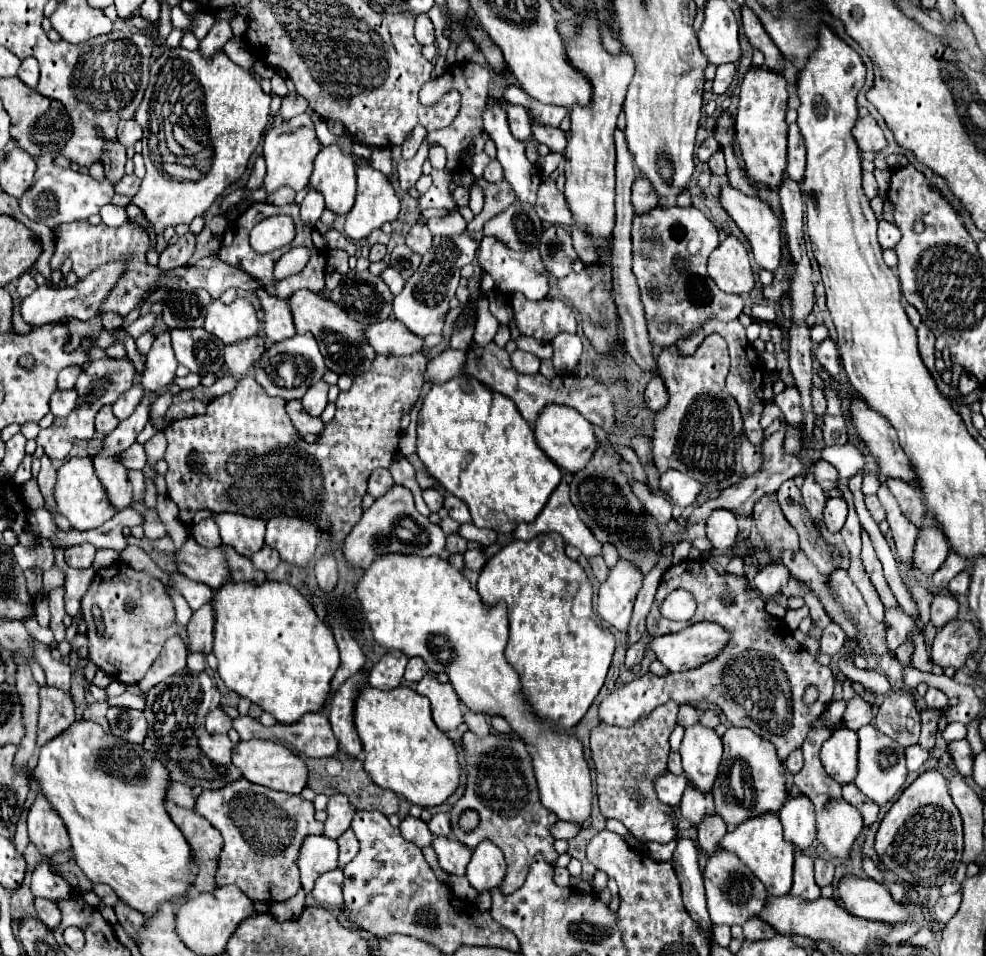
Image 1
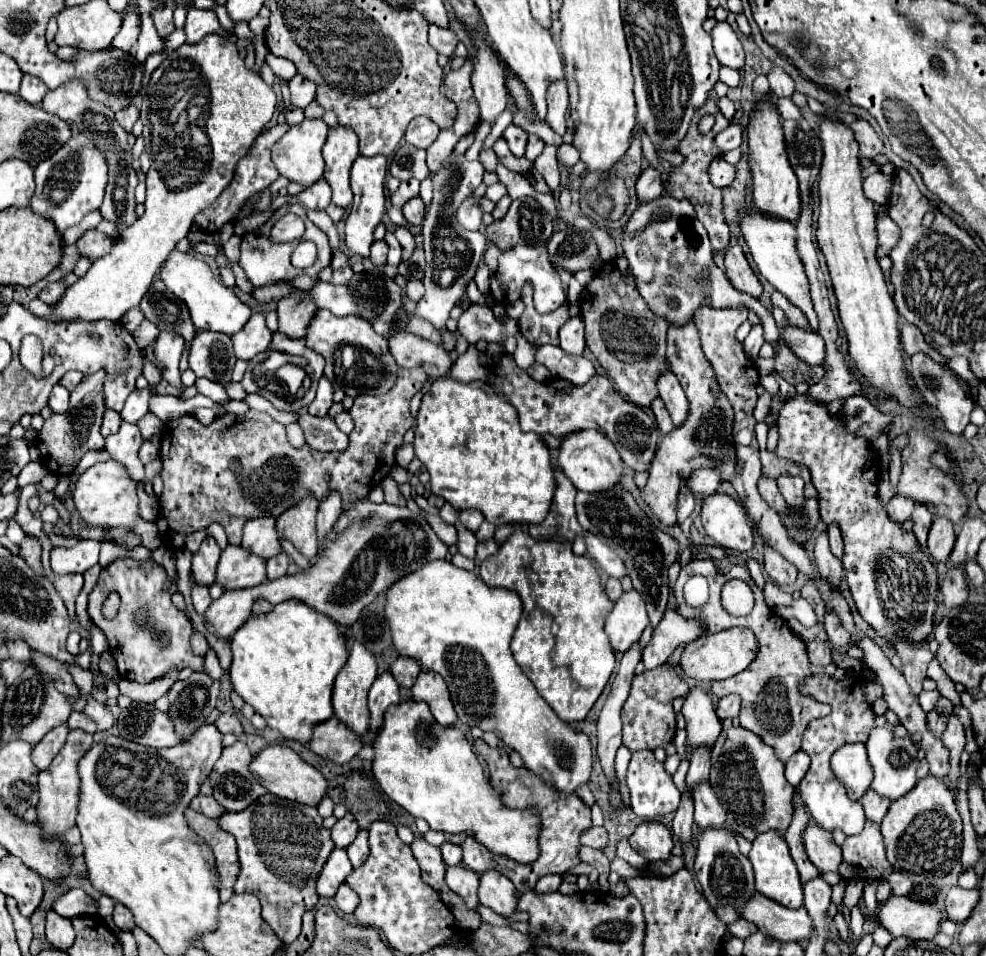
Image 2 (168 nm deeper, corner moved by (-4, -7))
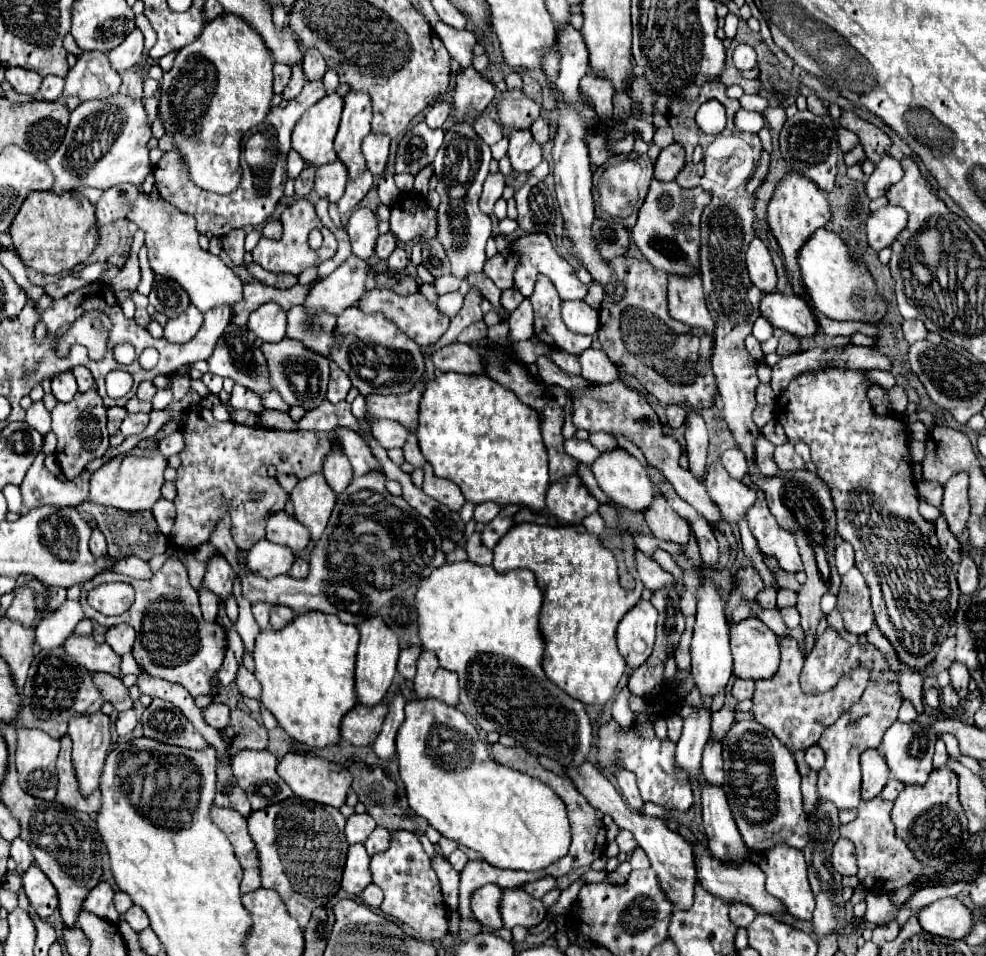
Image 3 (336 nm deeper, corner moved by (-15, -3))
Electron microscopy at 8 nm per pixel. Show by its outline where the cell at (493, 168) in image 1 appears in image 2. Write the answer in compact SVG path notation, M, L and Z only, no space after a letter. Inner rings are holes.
M481 147L479 161L483 163L483 167L485 167L487 171L495 171L495 167L497 167L497 163L499 163L499 159L497 159L493 147Z

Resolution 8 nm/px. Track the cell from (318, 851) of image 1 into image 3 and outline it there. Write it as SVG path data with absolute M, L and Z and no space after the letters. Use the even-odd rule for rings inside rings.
M350 845L344 873L342 873L342 883L340 883L340 887L346 893L358 895L366 885L372 883L368 863L370 863L370 857L368 857L364 845Z

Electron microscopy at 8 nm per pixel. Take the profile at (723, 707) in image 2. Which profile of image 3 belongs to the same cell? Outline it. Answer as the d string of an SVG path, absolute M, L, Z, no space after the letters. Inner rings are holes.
M736 679L732 685L732 697L736 701L746 701L754 695L754 681L750 679Z

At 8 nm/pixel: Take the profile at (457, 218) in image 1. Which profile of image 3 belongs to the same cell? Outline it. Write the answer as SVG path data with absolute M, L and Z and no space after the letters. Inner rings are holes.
M490 173L488 175L488 179L486 179L486 191L480 197L480 209L482 209L482 213L492 215L494 203L502 197L504 187L506 187L506 177L502 173L496 173L496 175Z

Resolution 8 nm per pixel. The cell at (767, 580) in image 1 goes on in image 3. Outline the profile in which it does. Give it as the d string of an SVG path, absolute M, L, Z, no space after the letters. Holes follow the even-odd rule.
M760 493L758 501L752 505L752 509L746 515L748 519L748 527L752 531L752 535L756 537L760 551L774 555L780 563L782 569L790 571L790 573L798 573L802 571L802 559L796 547L796 539L792 537L792 533L784 531L774 515L768 511L768 505Z

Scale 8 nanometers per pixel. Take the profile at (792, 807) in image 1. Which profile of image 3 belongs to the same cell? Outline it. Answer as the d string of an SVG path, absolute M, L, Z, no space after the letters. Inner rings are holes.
M838 839L832 849L832 865L840 875L856 875L856 855L850 839Z

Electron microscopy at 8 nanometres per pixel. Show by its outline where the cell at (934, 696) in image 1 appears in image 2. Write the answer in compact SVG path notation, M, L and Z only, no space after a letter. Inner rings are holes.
M921 691L919 693L919 703L925 713L929 713L933 709L933 705L937 703L937 697L939 697L939 691Z

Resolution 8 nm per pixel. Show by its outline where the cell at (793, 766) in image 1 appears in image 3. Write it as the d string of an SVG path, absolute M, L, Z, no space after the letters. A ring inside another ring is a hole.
M812 745L804 751L804 761L812 771L818 771L824 765L824 751L820 749L820 745Z

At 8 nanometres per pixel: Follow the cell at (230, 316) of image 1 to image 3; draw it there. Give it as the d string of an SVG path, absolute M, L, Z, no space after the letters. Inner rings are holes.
M140 195L128 219L132 219L140 229L146 231L148 259L154 273L178 281L182 289L190 295L190 301L202 313L214 309L216 305L228 305L230 309L234 309L234 305L242 301L242 279L220 257L210 255L210 251L204 251L198 245L198 231L192 217L184 215L180 209L166 201L152 203L146 195Z

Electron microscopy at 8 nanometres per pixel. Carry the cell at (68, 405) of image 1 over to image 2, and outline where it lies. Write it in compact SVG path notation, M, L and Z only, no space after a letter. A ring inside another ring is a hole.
M55 385L51 389L51 395L49 395L49 407L53 409L53 413L61 413L69 407L69 391L63 387L63 385Z

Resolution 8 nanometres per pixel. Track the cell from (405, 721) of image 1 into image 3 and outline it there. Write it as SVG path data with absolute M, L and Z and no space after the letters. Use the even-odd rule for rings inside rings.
M414 699L406 703L406 719L396 735L398 773L406 787L408 803L444 837L458 841L482 855L484 861L502 869L538 871L564 857L570 847L570 827L564 801L544 783L498 765L480 741L468 717L436 699Z

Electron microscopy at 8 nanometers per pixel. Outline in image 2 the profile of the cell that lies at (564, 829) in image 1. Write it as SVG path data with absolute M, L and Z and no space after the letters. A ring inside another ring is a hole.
M591 827L581 835L581 843L593 849L605 849L609 843L609 835L605 827Z

